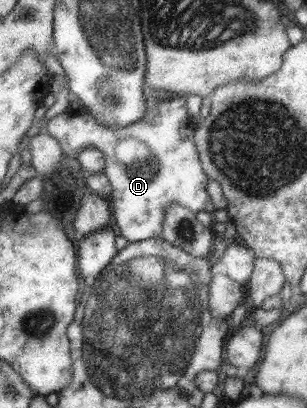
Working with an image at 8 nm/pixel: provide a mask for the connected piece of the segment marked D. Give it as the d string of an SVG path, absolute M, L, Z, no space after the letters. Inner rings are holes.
M145 93L145 111L138 120L120 128L102 126L89 113L78 114L71 109L65 112L50 115L46 121L45 131L58 141L62 153L66 157L74 157L88 147L97 148L104 155L103 173L112 186L111 215L119 229L119 235L128 242L136 242L149 238L159 238L162 232L162 219L166 207L172 203L180 203L189 211L206 211L210 213L213 204L205 191L207 178L201 170L200 161L193 143L194 121L187 115L185 99L182 95L172 96L169 99L159 99L154 93Z

